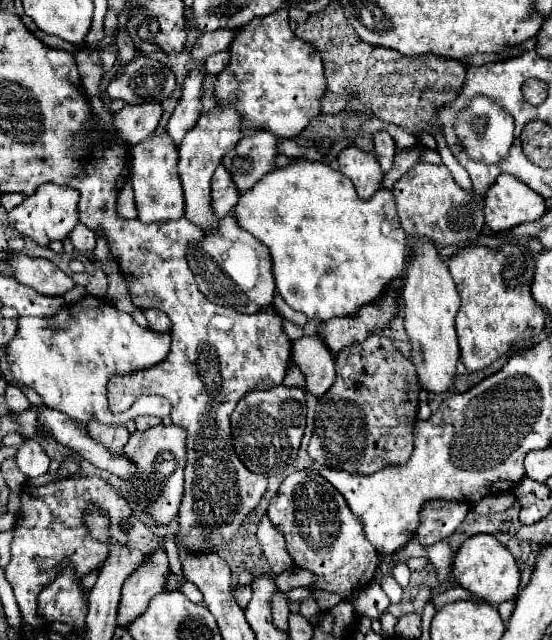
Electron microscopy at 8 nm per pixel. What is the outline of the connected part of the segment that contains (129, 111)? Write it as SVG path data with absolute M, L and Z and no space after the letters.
M158 103L124 105L118 113L114 113L116 135L128 145L136 145L154 133L160 117L162 107Z

